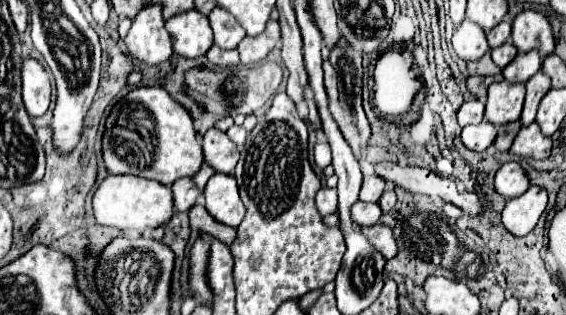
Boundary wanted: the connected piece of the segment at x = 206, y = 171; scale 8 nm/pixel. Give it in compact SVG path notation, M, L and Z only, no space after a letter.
M203 162L199 172L192 177L201 193L203 192L208 180L214 173L214 170L208 164Z

